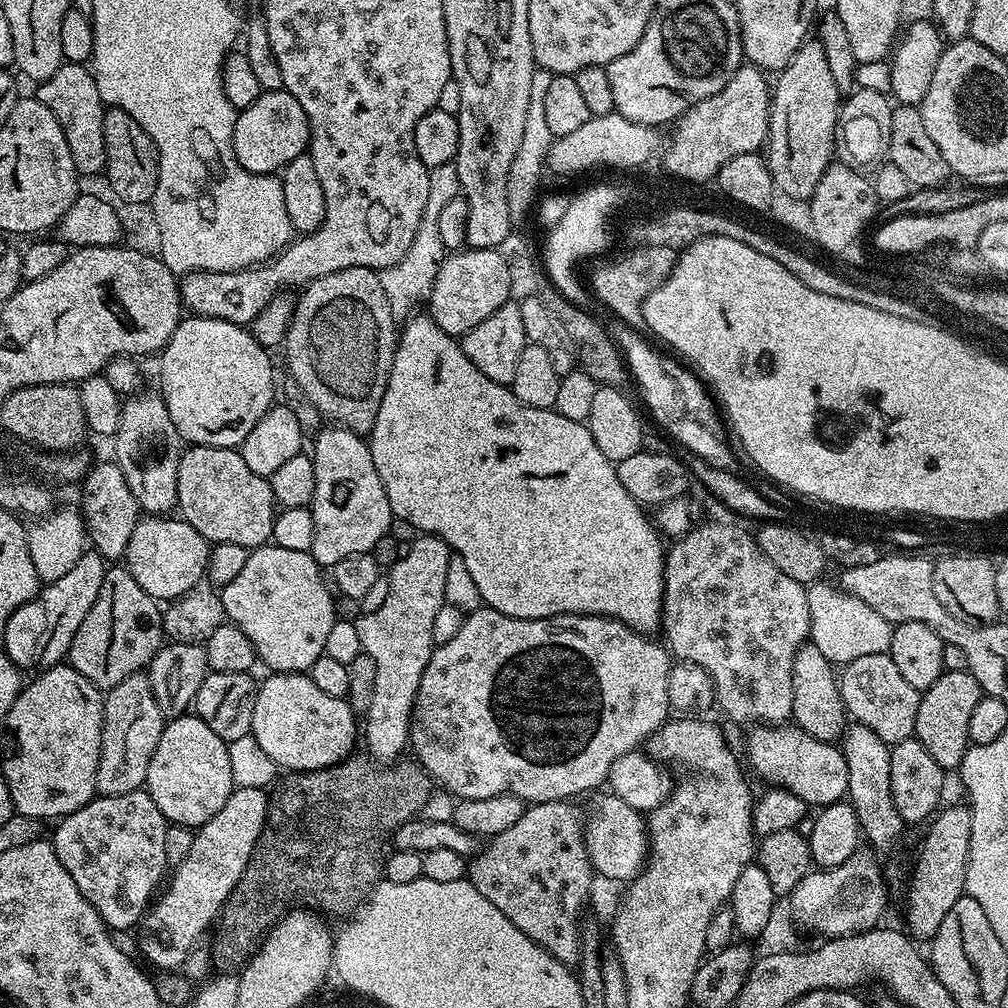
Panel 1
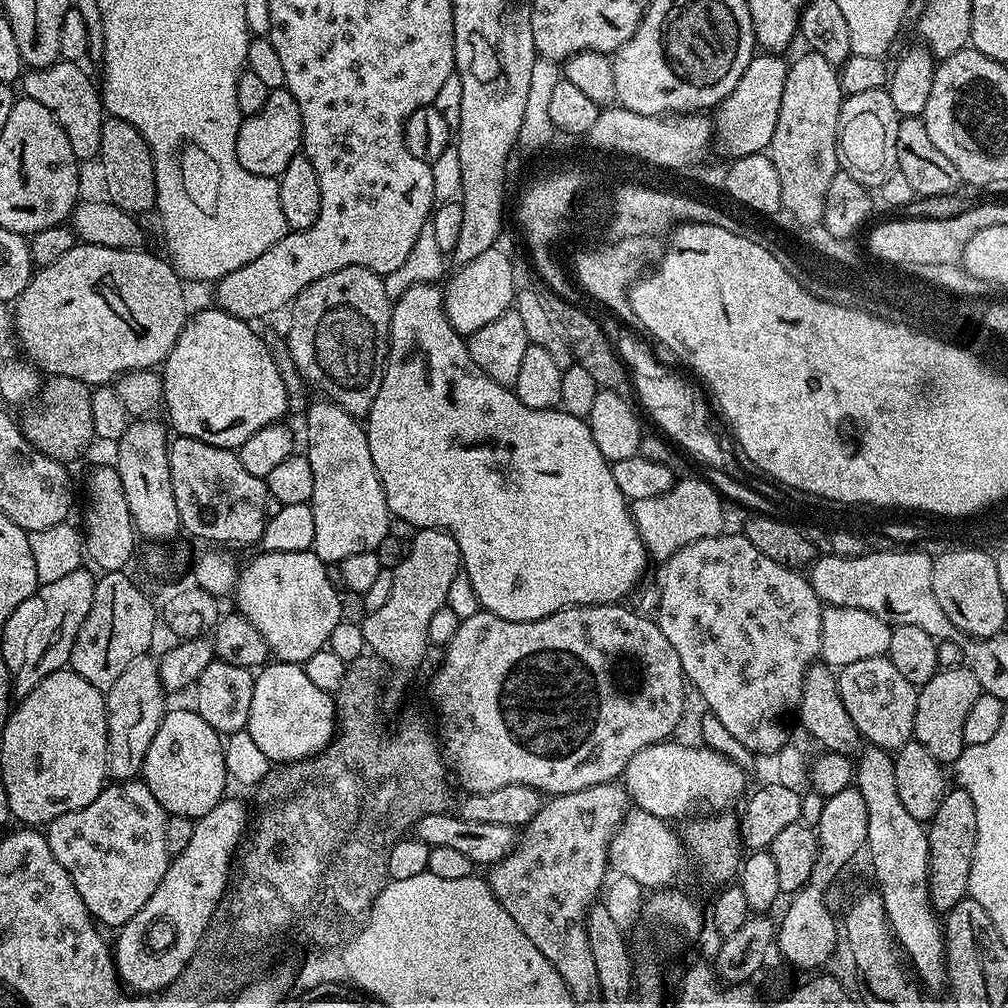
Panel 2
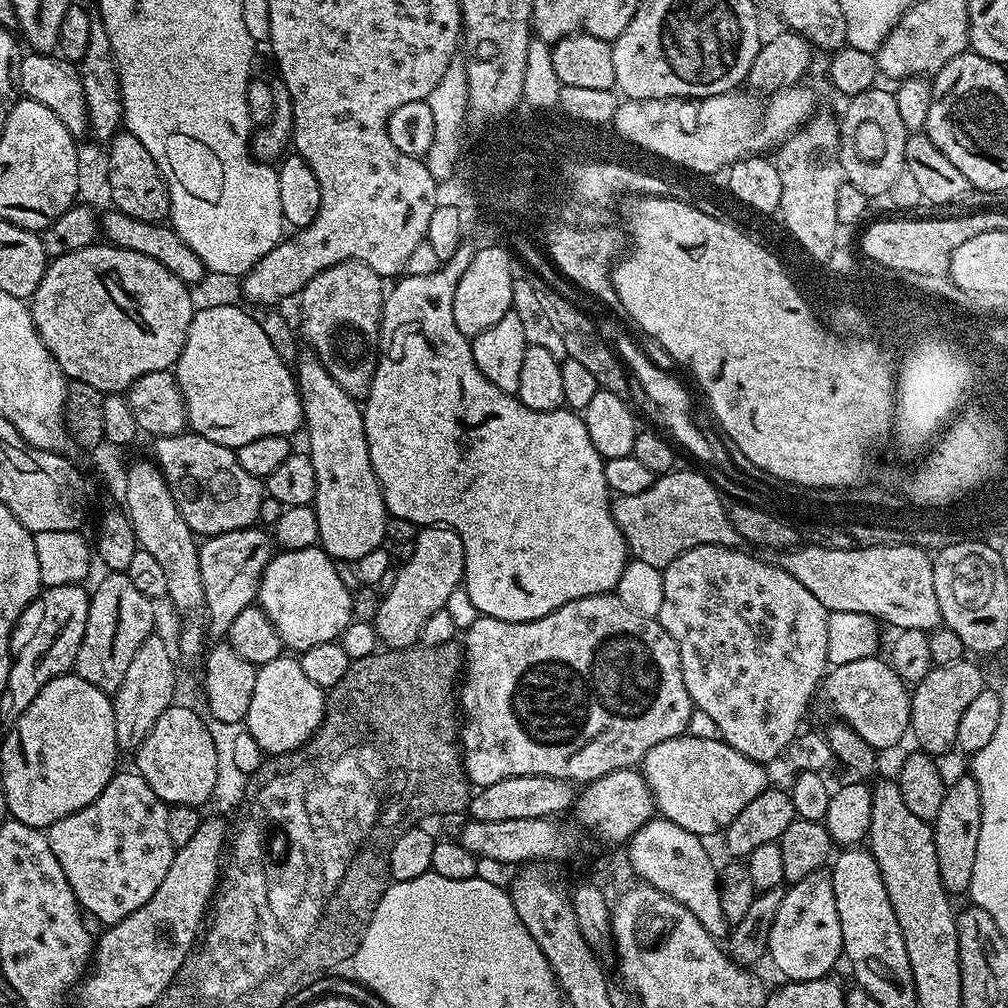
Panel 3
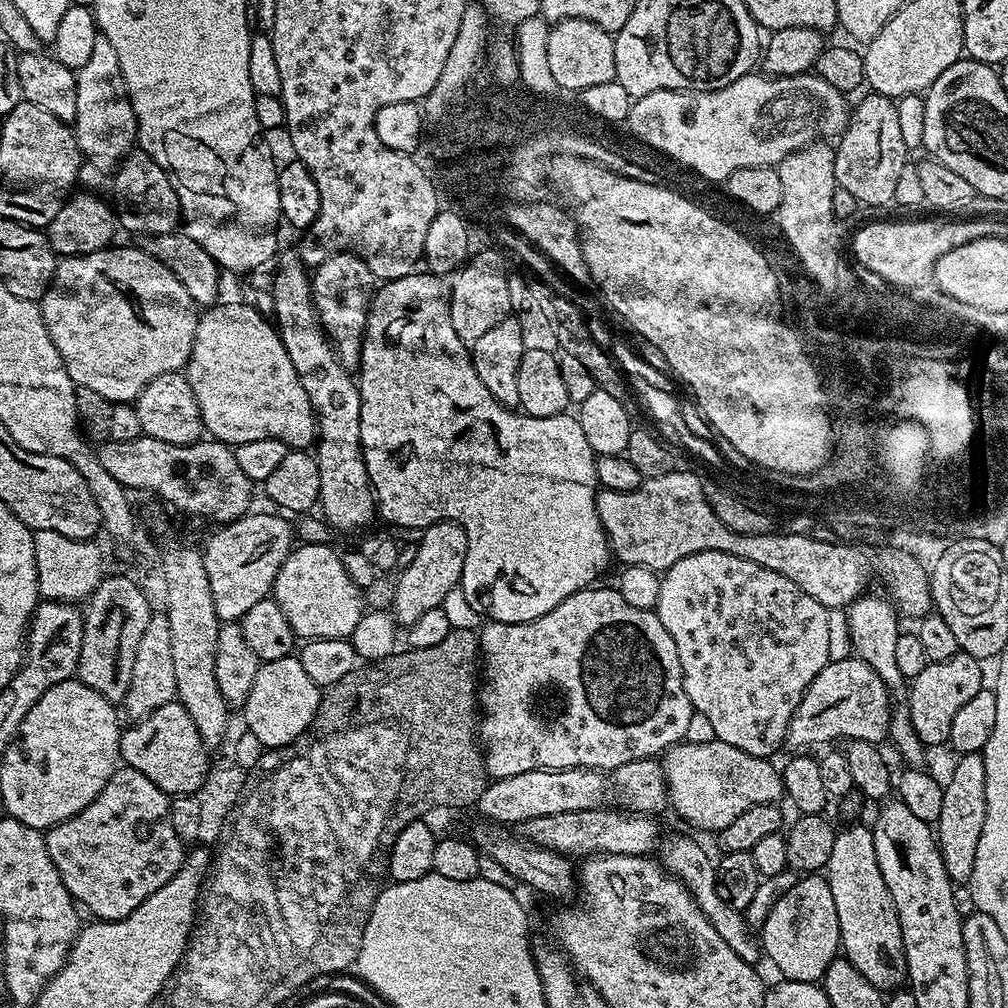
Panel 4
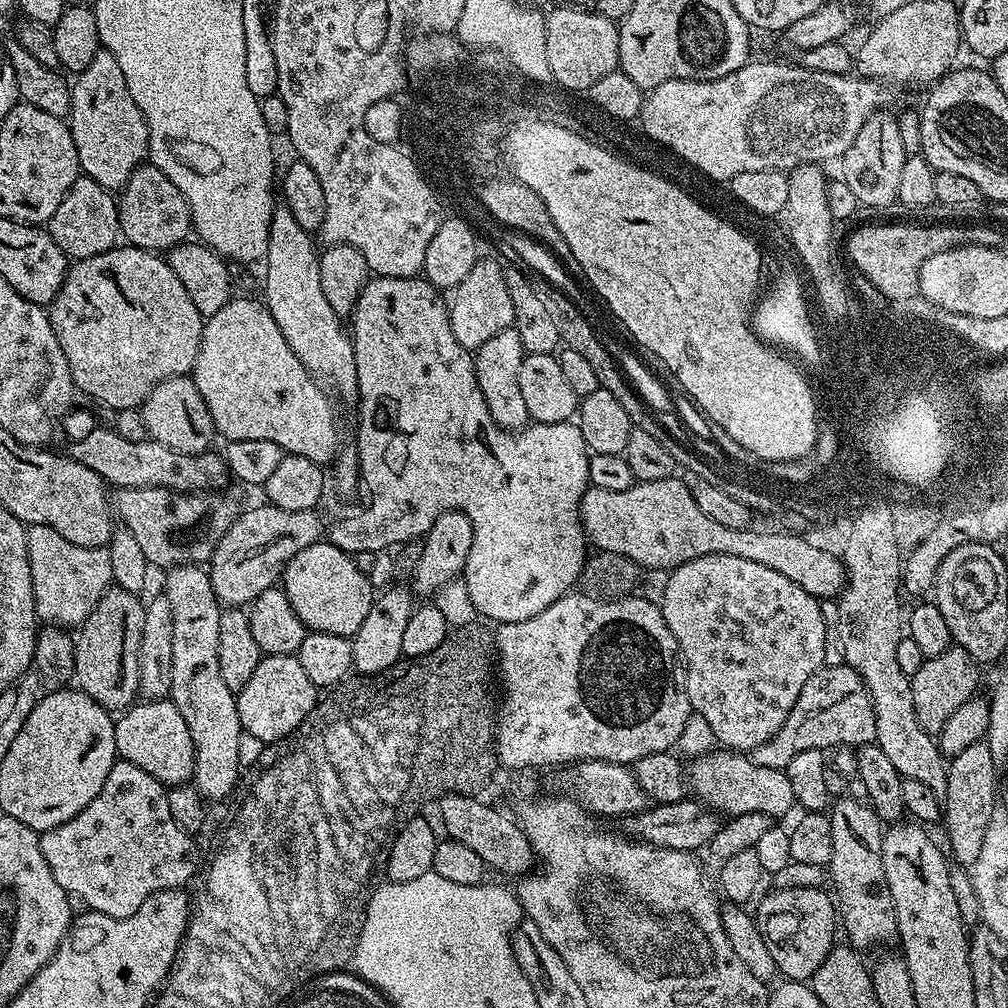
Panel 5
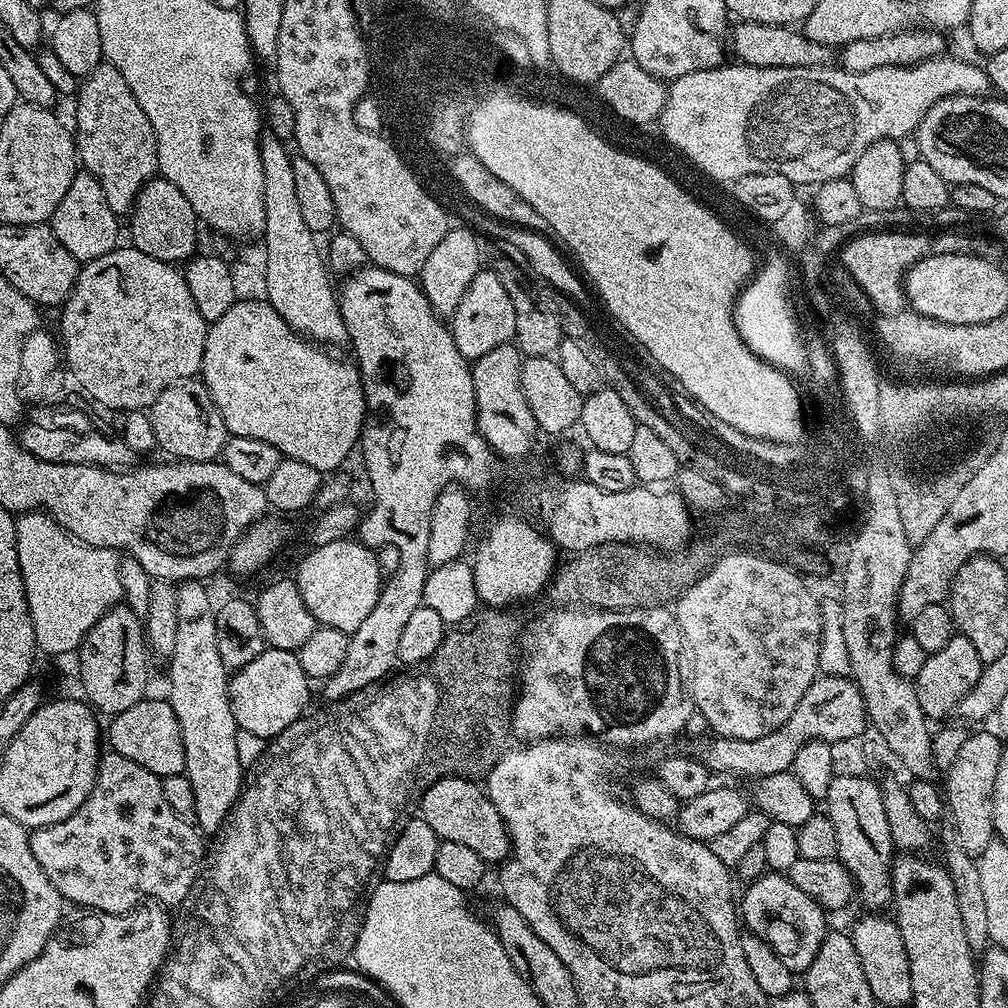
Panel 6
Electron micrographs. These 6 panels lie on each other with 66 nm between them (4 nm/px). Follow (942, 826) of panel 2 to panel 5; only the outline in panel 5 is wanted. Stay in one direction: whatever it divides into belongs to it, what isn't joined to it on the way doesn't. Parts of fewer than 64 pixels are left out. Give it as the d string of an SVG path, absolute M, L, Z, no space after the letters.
M987 742L962 750L962 754L947 761L946 794L942 798L942 823L949 830L951 859L957 865L970 866L982 851L986 826L998 810L996 804L996 768L998 762L990 754Z

